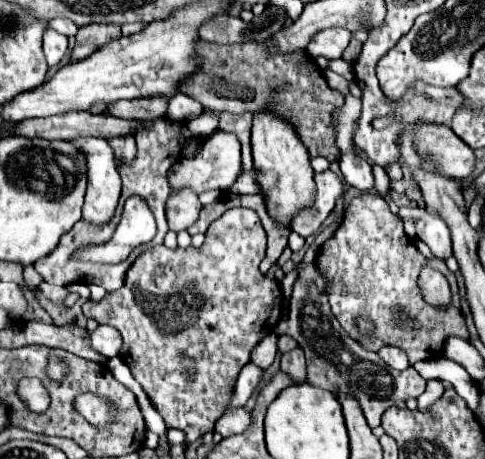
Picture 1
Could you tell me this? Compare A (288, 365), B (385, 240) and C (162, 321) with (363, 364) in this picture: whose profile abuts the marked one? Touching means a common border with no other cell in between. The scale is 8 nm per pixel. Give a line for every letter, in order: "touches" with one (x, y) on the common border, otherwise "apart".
A: touches (305, 361)
B: touches (334, 314)
C: touches (282, 318)

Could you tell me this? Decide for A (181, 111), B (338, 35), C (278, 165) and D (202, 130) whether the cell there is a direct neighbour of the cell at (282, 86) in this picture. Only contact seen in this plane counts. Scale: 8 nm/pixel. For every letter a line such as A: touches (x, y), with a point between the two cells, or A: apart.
A: touches (194, 99)
B: touches (309, 54)
C: touches (291, 124)
D: touches (212, 110)

